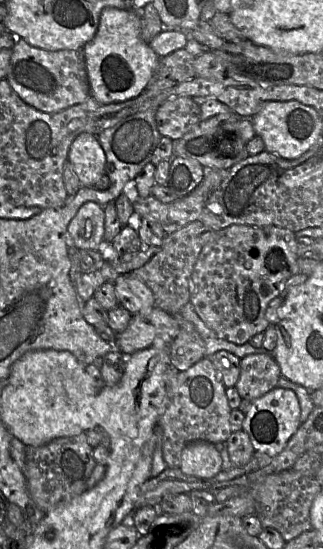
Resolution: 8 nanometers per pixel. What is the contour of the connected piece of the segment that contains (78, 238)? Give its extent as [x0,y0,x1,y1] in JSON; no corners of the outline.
[68,202,104,251]

